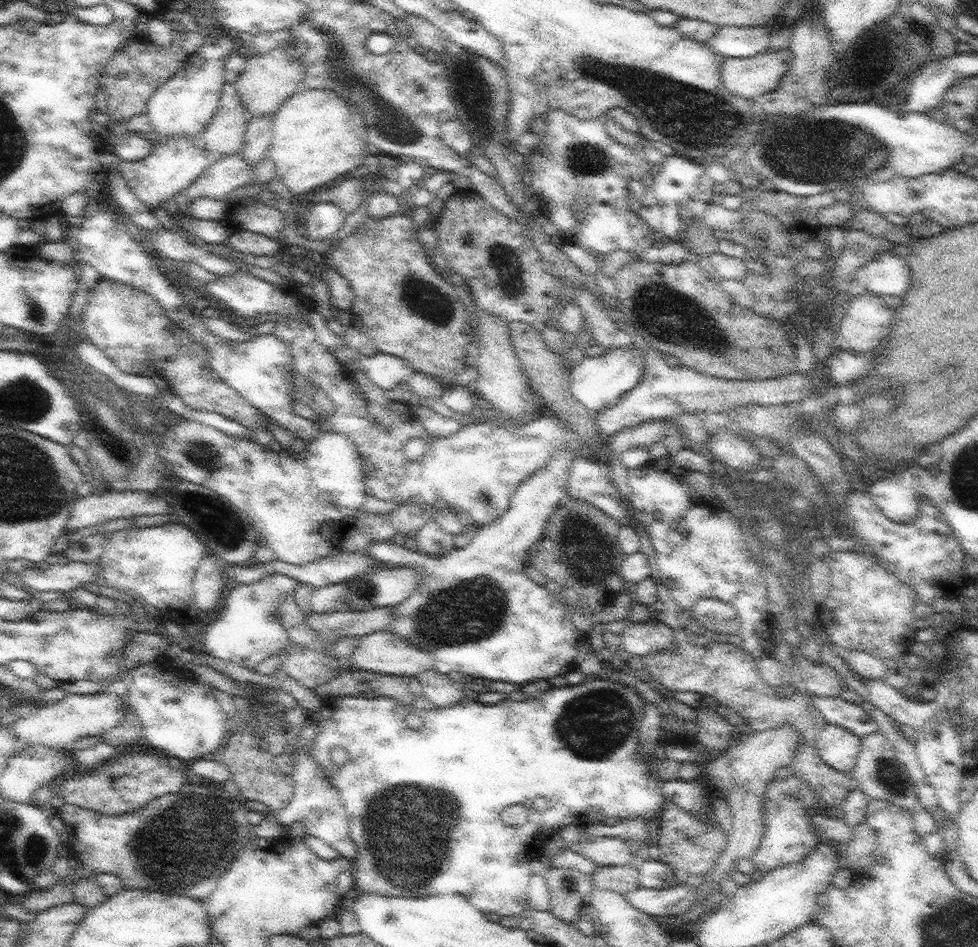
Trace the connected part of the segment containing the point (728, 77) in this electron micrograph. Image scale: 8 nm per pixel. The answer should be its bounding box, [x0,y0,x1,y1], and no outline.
[721,48,792,100]

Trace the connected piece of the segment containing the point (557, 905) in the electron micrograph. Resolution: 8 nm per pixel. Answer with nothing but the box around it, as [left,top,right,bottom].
[544,866,592,923]

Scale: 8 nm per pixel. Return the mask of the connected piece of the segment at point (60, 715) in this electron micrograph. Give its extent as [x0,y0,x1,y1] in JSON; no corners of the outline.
[12,694,127,754]

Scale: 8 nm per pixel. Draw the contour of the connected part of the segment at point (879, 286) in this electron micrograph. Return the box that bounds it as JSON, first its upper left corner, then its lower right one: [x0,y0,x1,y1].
[855,252,911,296]

